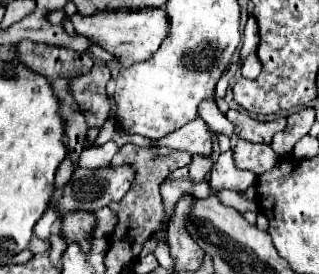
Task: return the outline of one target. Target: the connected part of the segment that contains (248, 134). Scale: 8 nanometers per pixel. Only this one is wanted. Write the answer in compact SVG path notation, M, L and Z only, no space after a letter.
M228 109L226 117L236 125L236 133L250 143L270 143L272 137L286 127L286 117L276 117L272 121L258 121L236 109Z

